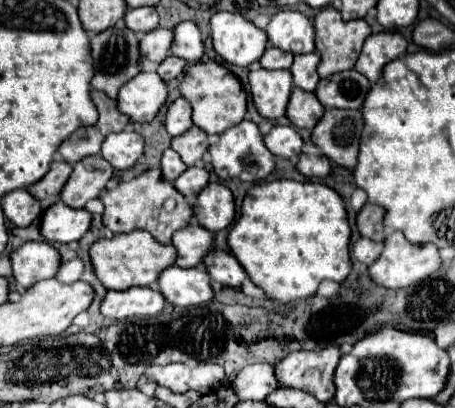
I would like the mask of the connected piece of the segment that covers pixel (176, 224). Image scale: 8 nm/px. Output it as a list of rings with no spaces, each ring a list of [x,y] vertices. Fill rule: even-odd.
[[[148,169],[142,175],[134,177],[132,181],[122,181],[116,187],[104,191],[100,195],[100,199],[106,207],[102,221],[112,233],[130,233],[134,229],[144,229],[152,237],[156,237],[156,241],[160,241],[164,245],[170,243],[172,233],[182,229],[188,223],[188,219],[192,217],[190,205],[172,187],[172,183],[168,183],[162,177],[160,169]]]

